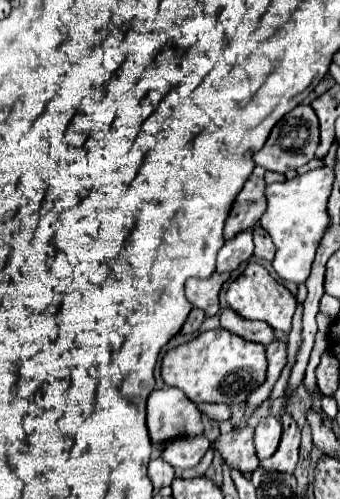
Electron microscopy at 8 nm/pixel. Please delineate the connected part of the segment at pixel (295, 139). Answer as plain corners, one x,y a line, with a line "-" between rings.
300,104
296,106
294,110
290,110
290,114
286,114
286,118
282,118
272,134
268,136
264,148
260,152
254,154
254,162
266,170
272,170
272,172
286,172
286,170
296,170
300,168
302,164
310,162
314,158
314,152
316,152
316,146
318,146
318,118
312,110
312,106
306,106
306,104

